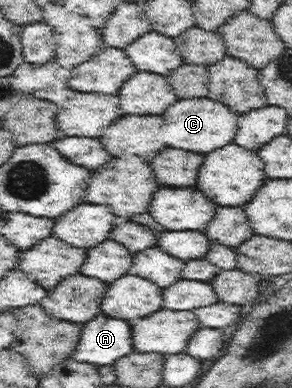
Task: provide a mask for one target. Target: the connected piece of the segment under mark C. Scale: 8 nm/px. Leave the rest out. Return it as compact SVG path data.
M208 97L178 100L163 113L165 143L169 147L185 149L187 152L203 154L207 157L218 149L234 143L238 133L238 121L238 114L233 113L221 102L213 101Z

